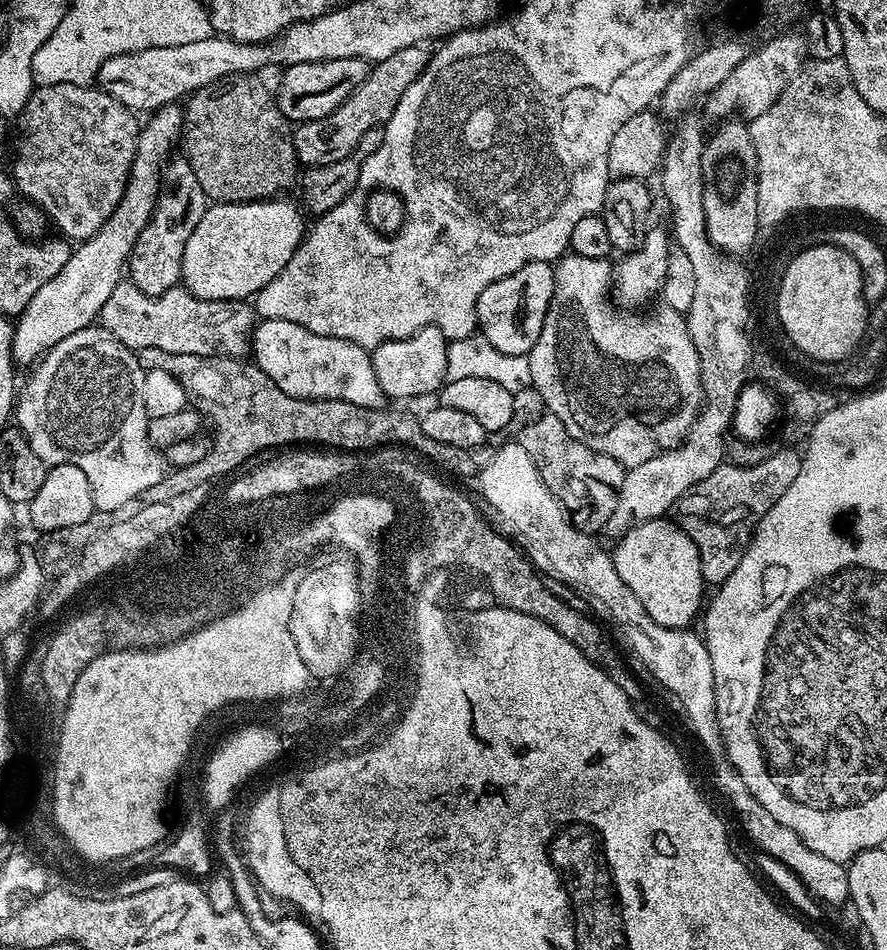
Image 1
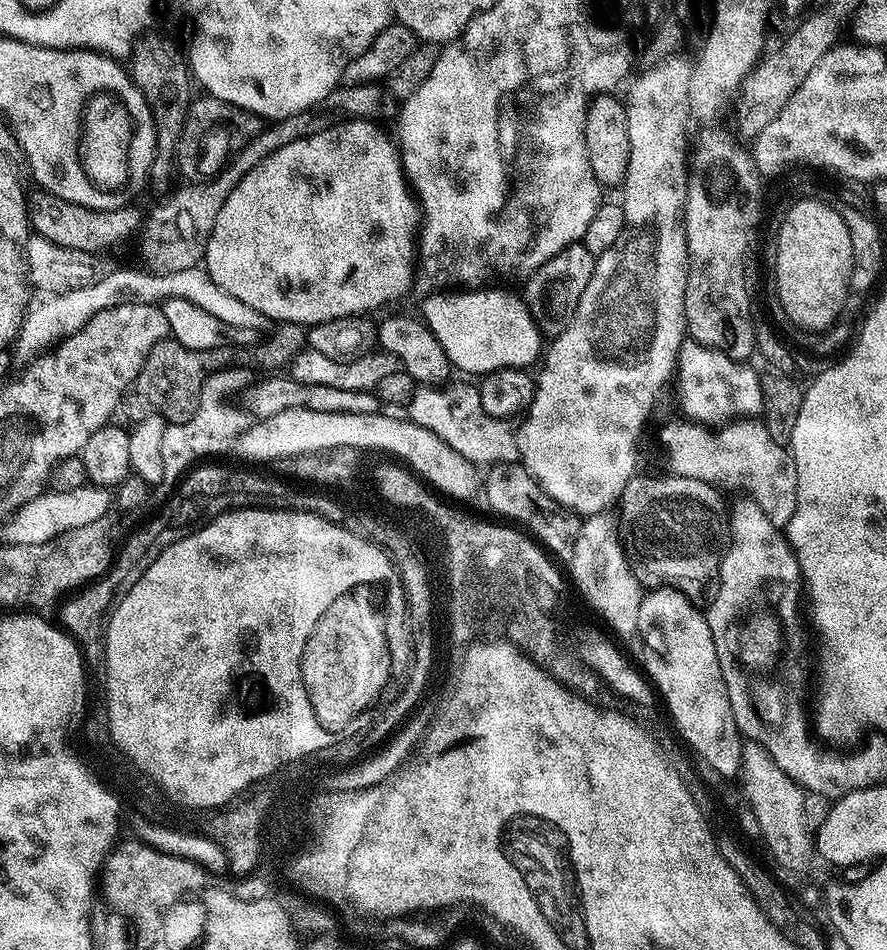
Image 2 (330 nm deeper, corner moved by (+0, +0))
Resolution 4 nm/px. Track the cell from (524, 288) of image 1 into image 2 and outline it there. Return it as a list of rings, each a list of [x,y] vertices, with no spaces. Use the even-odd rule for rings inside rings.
[[[583,243],[571,244],[527,277],[522,299],[528,307],[528,313],[534,318],[536,327],[545,337],[555,338],[562,334],[562,330],[566,330],[574,310],[578,310],[582,290],[586,290],[586,285],[590,283],[595,265],[596,257],[584,248]]]

